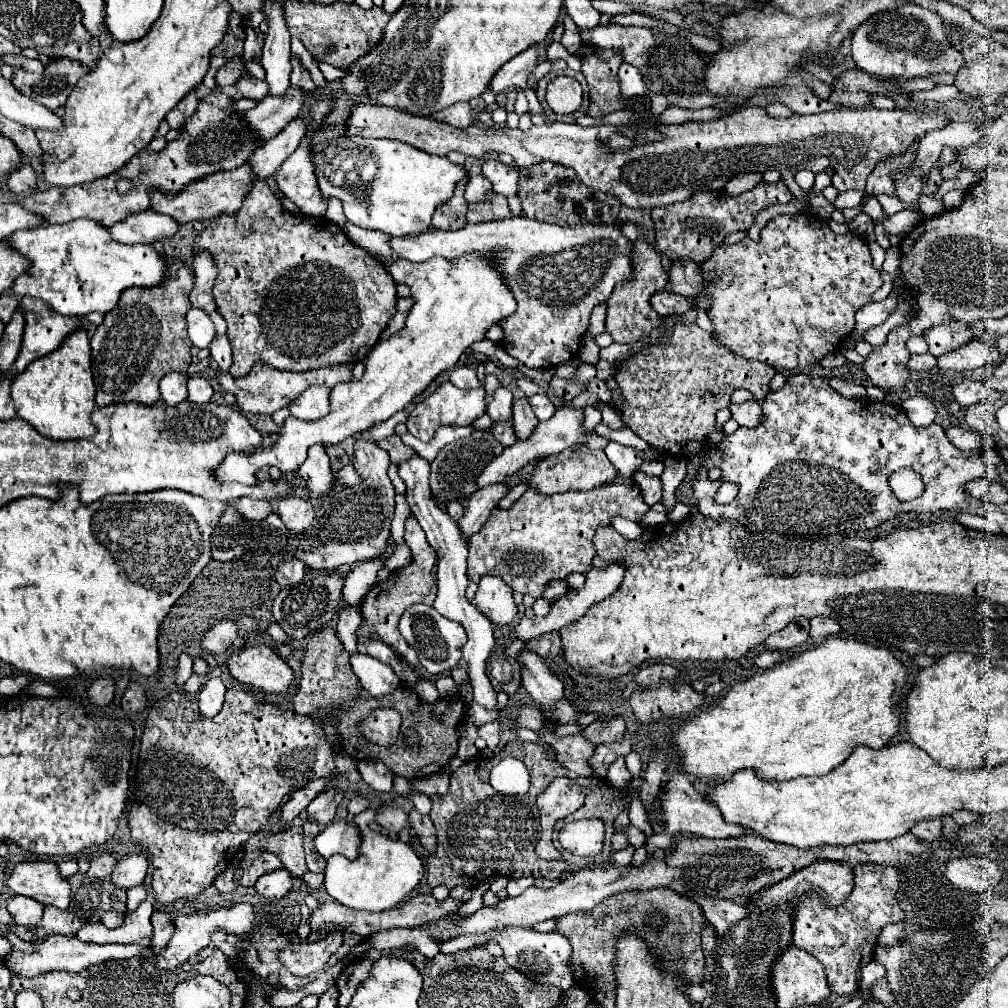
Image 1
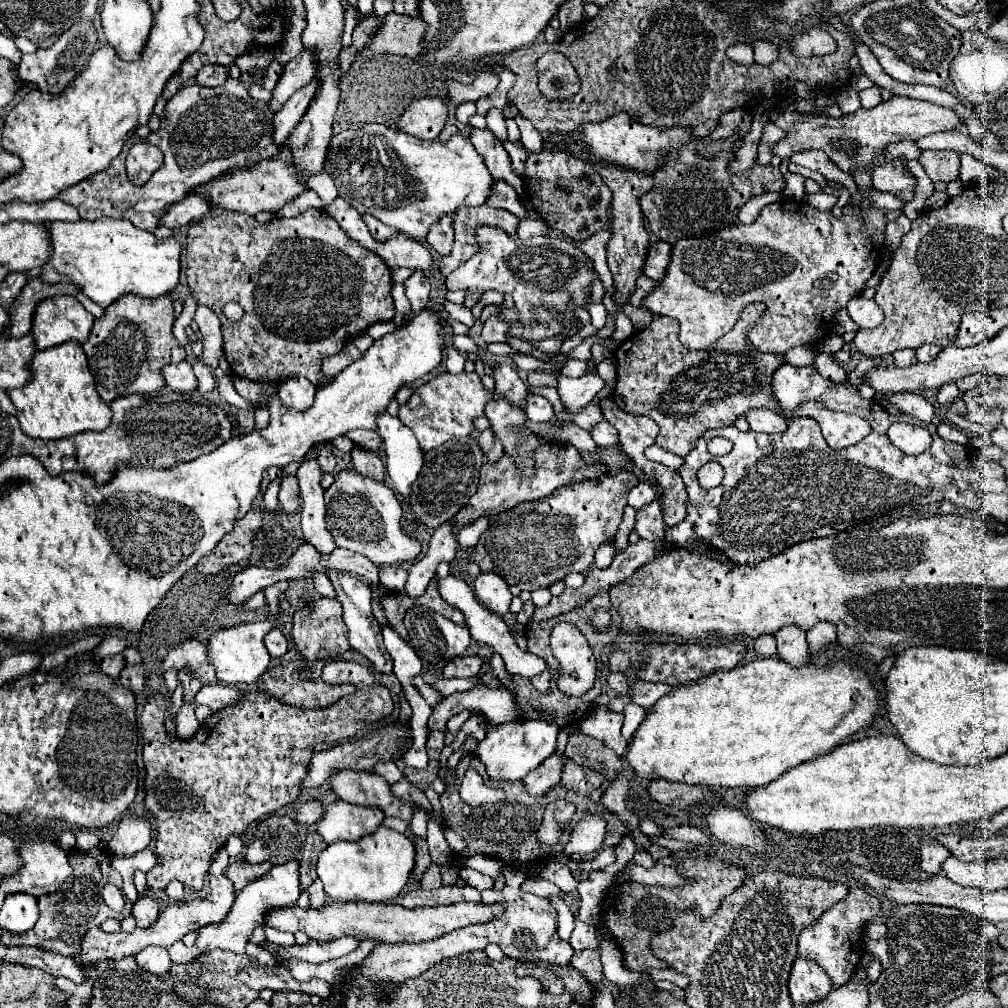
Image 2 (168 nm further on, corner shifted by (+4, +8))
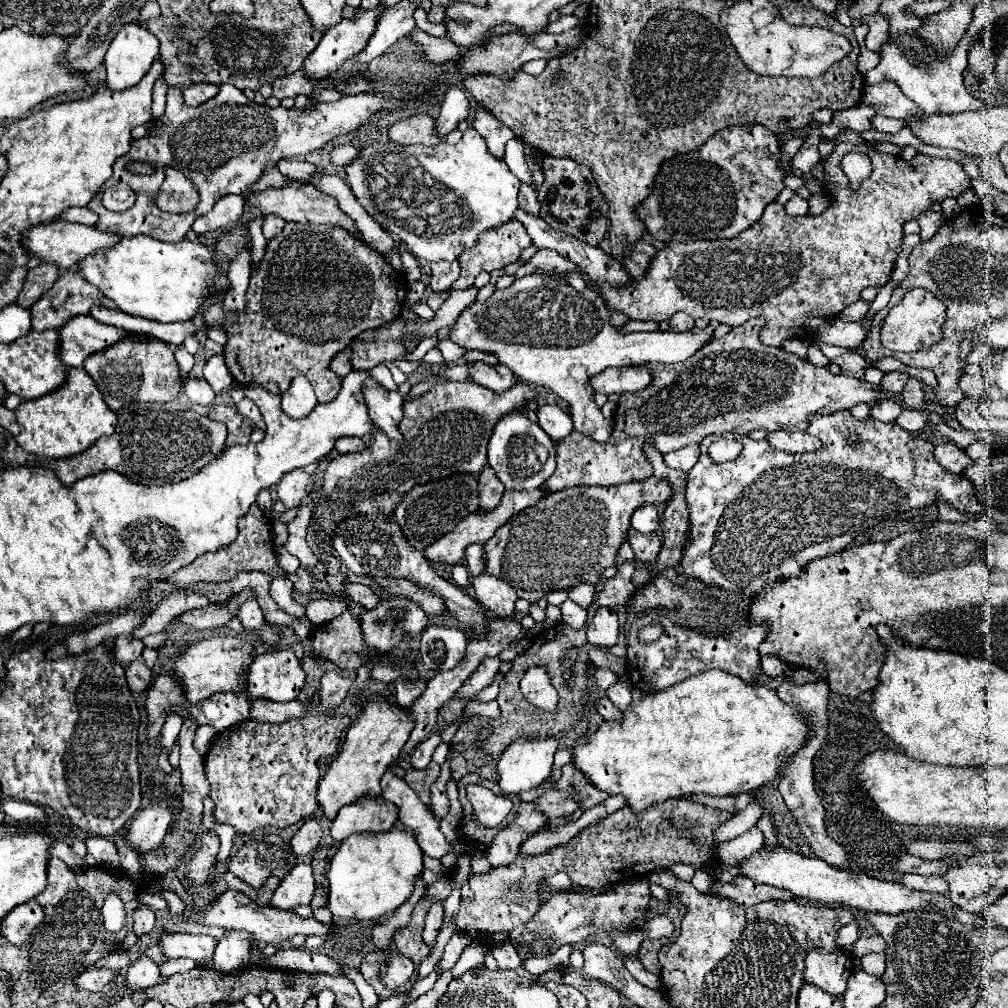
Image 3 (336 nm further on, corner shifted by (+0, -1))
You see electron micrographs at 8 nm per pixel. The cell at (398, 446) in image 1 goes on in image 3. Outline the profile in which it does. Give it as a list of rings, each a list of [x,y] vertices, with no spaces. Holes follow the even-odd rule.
[[[341,437],[339,441],[335,441],[335,449],[339,453],[357,453],[365,449],[365,443],[363,439],[357,439],[357,437]]]

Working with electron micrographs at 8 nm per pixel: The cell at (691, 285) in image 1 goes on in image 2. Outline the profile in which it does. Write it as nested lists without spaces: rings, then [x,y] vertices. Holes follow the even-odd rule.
[[[651,242],[647,250],[647,260],[643,264],[643,274],[651,280],[661,280],[671,258],[671,246],[665,242]]]

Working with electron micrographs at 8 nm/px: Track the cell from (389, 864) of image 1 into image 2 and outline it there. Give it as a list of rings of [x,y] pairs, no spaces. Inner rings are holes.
[[[379,826],[377,832],[357,842],[333,842],[321,854],[317,862],[317,876],[321,878],[325,892],[335,902],[387,902],[399,896],[409,882],[413,870],[415,846],[409,836]]]

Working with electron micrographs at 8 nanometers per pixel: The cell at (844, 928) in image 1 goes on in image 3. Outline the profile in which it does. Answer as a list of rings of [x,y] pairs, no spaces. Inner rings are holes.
[[[811,949],[805,957],[805,981],[819,985],[823,991],[841,997],[847,989],[847,979],[853,973],[853,959],[843,949]]]

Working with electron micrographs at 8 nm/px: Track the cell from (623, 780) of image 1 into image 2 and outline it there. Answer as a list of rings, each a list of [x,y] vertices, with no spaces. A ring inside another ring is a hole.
[[[595,706],[593,712],[581,722],[581,732],[587,734],[587,730],[591,730],[593,738],[607,744],[617,756],[623,756],[627,750],[627,740],[621,736],[623,718],[623,712],[613,712],[607,706]]]

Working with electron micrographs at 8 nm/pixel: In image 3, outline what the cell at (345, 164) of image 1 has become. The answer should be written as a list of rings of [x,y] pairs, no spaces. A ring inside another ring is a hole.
[[[469,127],[457,145],[449,145],[441,141],[431,151],[423,145],[397,145],[397,143],[381,143],[375,141],[363,149],[355,161],[345,165],[345,175],[351,191],[355,193],[357,201],[363,209],[389,233],[397,235],[399,241],[407,245],[407,249],[425,261],[439,261],[439,259],[457,259],[459,253],[469,245],[475,245],[479,233],[507,223],[513,219],[517,205],[517,191],[521,181],[509,171],[505,161],[491,157],[483,137]]]

